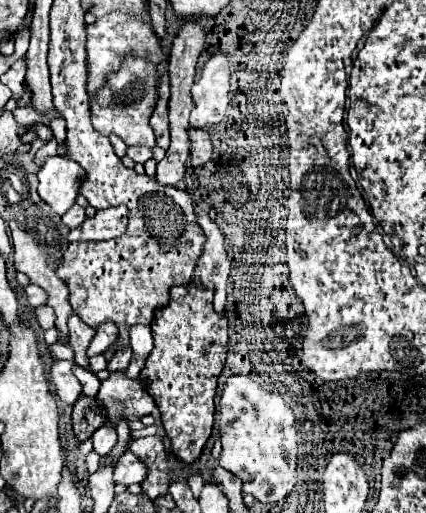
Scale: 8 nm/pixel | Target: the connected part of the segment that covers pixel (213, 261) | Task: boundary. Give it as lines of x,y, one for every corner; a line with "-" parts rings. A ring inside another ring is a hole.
199,214
197,222
207,236
201,258
197,260
197,274
205,288
215,290
213,304
215,304
215,310
223,314
225,312
225,288
227,288
227,278
229,278
229,260
227,260
227,252
223,246
223,234
215,226
215,222
205,214

